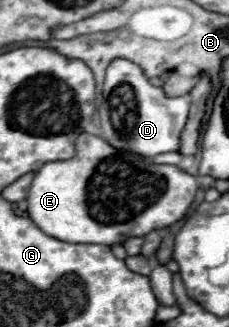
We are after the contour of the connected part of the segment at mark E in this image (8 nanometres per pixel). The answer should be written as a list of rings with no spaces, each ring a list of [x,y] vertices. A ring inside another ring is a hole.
[[[83,132],[75,142],[73,158],[47,162],[35,172],[27,212],[47,236],[63,242],[111,246],[181,220],[197,188],[197,178],[177,166],[155,164],[151,158],[115,150],[105,138]]]

